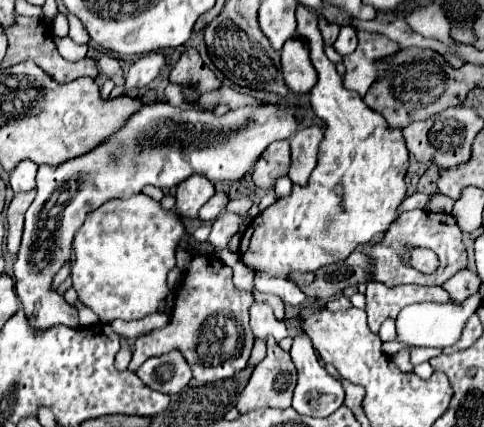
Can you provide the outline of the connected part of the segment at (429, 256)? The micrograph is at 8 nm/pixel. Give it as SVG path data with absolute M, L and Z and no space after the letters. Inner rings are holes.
M412 249L412 267L416 267L422 273L432 273L438 267L438 259L434 251L428 249Z

